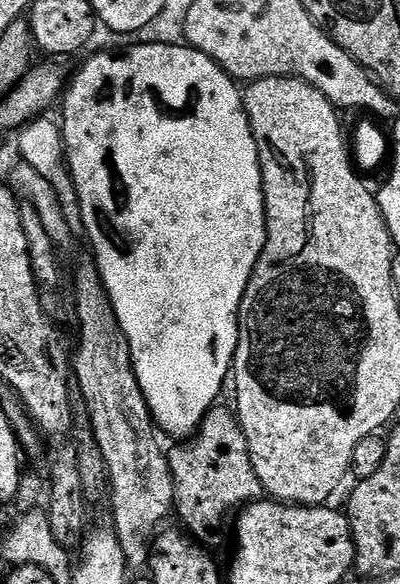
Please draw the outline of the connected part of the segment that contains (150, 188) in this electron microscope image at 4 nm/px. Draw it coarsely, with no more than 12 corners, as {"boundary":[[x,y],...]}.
{"boundary":[[172,43],[62,95],[152,418],[234,367],[268,240],[237,80]]}

